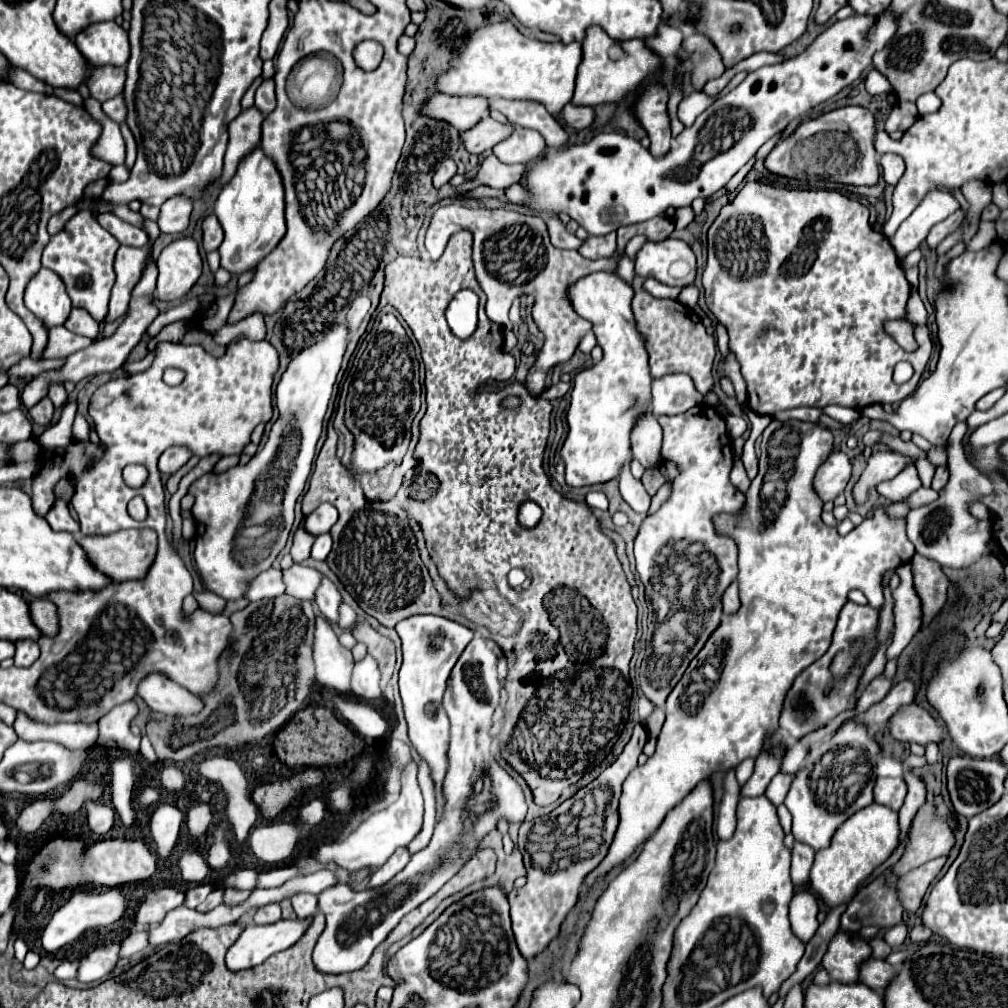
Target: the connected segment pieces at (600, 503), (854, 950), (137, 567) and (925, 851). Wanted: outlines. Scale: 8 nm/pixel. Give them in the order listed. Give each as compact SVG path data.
M592 491L592 493L588 493L588 495L586 495L586 503L588 503L590 507L594 507L594 509L608 511L608 499L606 499L606 495L600 493L600 491Z
M838 931L830 943L828 951L822 957L822 967L828 971L830 979L840 983L856 983L858 981L858 965L872 955L866 939L856 933Z
M128 529L118 531L112 535L86 535L76 537L78 545L86 551L88 561L112 581L128 581L128 579L142 579L142 575L150 569L156 557L156 533L152 529Z
M924 803L912 819L908 845L904 849L904 855L892 865L892 871L896 875L902 875L924 865L934 857L948 855L954 843L956 837L946 817L942 817L934 805Z

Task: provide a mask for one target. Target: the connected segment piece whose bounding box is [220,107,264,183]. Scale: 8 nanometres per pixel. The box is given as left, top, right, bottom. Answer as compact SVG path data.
M250 107L242 109L240 115L228 125L230 139L224 155L224 171L220 183L228 183L228 179L236 173L236 165L240 163L240 159L260 145L262 121L264 115L256 107Z

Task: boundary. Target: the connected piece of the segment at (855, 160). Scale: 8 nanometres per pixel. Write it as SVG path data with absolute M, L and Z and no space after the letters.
M840 107L828 113L822 113L816 119L808 119L804 123L798 125L798 129L784 137L764 159L764 167L772 173L772 175L780 175L780 177L788 177L788 179L800 179L800 181L808 181L808 179L826 179L826 181L836 181L836 183L844 183L844 185L876 185L878 177L880 177L880 169L878 169L878 155L874 151L874 115L864 109L864 107Z

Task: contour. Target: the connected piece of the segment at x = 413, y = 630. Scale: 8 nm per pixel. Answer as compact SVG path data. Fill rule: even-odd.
M414 615L396 625L396 631L402 639L402 667L400 667L400 695L404 701L404 715L408 723L408 737L416 751L428 761L432 779L436 781L436 799L438 799L438 815L442 815L442 777L446 775L446 749L448 749L448 717L442 707L442 695L446 691L446 683L450 677L450 669L458 661L462 649L474 637L474 631L438 617L438 615Z

